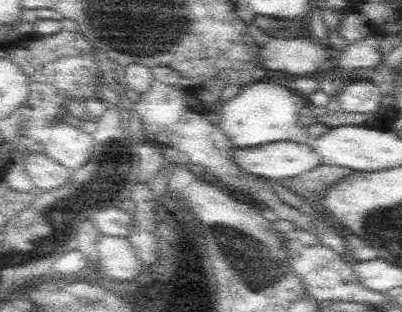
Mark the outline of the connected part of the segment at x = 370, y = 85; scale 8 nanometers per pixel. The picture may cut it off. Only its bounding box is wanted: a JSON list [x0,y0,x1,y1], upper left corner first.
[338,79,383,113]

